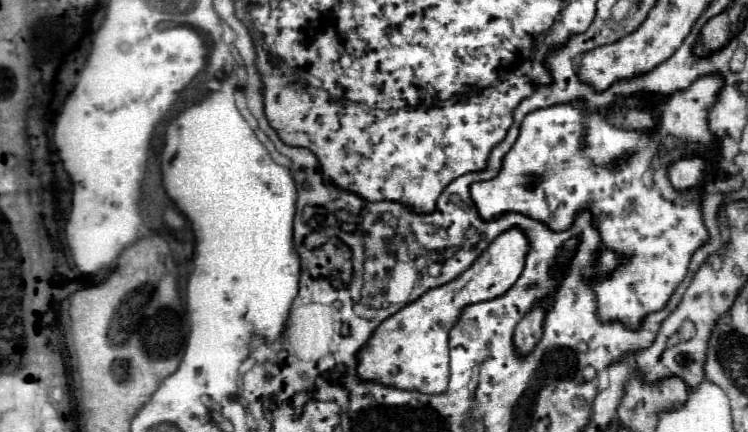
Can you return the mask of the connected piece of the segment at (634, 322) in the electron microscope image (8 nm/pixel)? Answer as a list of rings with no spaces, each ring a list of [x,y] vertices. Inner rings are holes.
[[[714,73],[714,75],[706,75],[706,77],[698,77],[688,89],[680,91],[680,93],[672,93],[668,99],[664,97],[658,107],[654,109],[658,113],[658,125],[650,131],[626,131],[626,129],[620,129],[610,117],[608,113],[604,111],[598,111],[598,113],[590,113],[584,109],[584,101],[576,99],[576,101],[570,101],[570,103],[562,103],[562,105],[552,105],[552,107],[546,107],[546,109],[536,109],[532,113],[528,113],[522,123],[520,123],[520,135],[516,139],[516,143],[512,145],[512,149],[506,153],[504,161],[502,161],[502,169],[500,173],[490,179],[490,181],[478,181],[474,185],[470,185],[470,197],[474,201],[474,207],[478,211],[478,217],[482,217],[482,221],[490,221],[490,219],[496,219],[496,217],[502,217],[504,213],[524,213],[524,215],[530,215],[538,221],[542,221],[544,225],[548,225],[552,231],[556,231],[558,227],[570,227],[572,221],[576,219],[576,213],[588,209],[590,215],[592,215],[592,221],[596,223],[596,229],[600,233],[600,239],[602,239],[602,245],[606,245],[608,249],[614,249],[614,253],[622,253],[620,255],[620,265],[618,269],[614,269],[614,273],[606,275],[606,277],[598,277],[598,279],[590,279],[590,287],[596,295],[596,307],[598,307],[598,317],[602,323],[610,323],[610,321],[620,321],[622,325],[630,327],[630,329],[640,329],[642,321],[646,315],[654,313],[654,311],[660,311],[666,307],[666,303],[670,301],[672,293],[676,291],[676,287],[682,283],[682,279],[686,277],[688,273],[688,263],[692,259],[692,255],[696,253],[696,247],[704,245],[708,241],[708,231],[704,227],[704,217],[702,217],[702,207],[700,207],[700,191],[696,189],[686,189],[686,191],[678,191],[672,187],[672,183],[668,181],[668,167],[670,163],[678,161],[680,157],[686,157],[686,155],[702,155],[706,159],[712,157],[712,153],[718,149],[718,139],[714,137],[714,133],[710,133],[708,129],[708,113],[712,109],[712,105],[716,103],[718,95],[720,95],[720,89],[724,85],[724,77]],[[670,137],[676,137],[680,141],[686,141],[688,143],[688,153],[686,153],[686,145],[678,147],[676,143],[670,143]]]

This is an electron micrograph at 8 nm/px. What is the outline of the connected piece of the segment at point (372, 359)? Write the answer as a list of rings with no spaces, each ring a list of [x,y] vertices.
[[[510,229],[506,233],[502,233],[500,237],[496,237],[490,247],[482,253],[482,257],[478,257],[478,261],[474,261],[474,265],[470,269],[466,269],[460,277],[456,277],[454,281],[430,289],[428,293],[424,293],[422,297],[418,297],[416,301],[408,303],[404,309],[400,309],[398,313],[390,315],[388,319],[382,321],[382,325],[378,325],[378,329],[370,335],[370,341],[358,351],[358,367],[356,367],[356,375],[362,381],[372,381],[372,383],[380,383],[380,385],[388,385],[388,387],[396,387],[396,389],[404,389],[404,391],[420,391],[420,393],[444,393],[448,387],[448,331],[454,327],[454,323],[460,317],[460,311],[466,305],[472,303],[480,303],[480,301],[488,301],[494,299],[502,293],[506,293],[514,281],[520,277],[522,269],[524,269],[524,259],[528,253],[528,239],[520,229]]]

